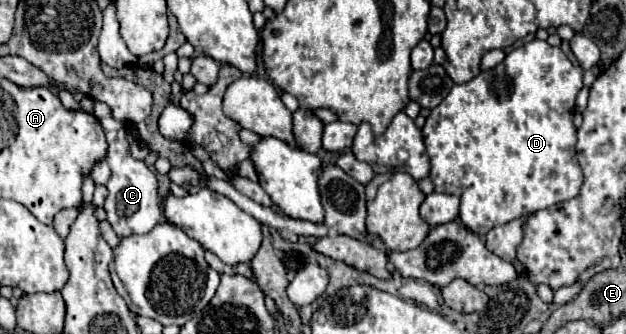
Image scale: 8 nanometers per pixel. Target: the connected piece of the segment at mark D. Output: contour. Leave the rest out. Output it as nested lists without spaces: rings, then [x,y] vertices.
[[[533,40],[509,52],[499,66],[481,72],[467,84],[455,84],[447,98],[431,110],[423,126],[423,140],[431,158],[429,178],[437,192],[459,196],[459,220],[471,232],[485,236],[499,224],[577,196],[583,172],[575,158],[577,130],[573,118],[576,97],[583,88],[583,72],[581,66],[569,62],[561,48]]]

